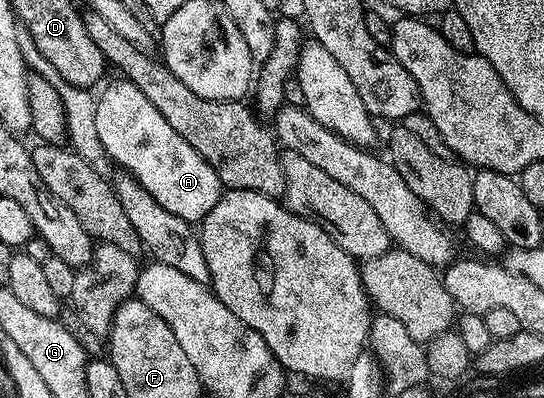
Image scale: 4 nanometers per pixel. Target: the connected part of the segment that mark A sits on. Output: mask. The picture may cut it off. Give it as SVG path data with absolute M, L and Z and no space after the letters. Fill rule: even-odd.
M118 78L115 84L108 85L102 93L99 91L96 97L97 133L100 134L101 145L113 163L119 169L122 167L121 171L129 174L164 210L168 210L168 214L191 222L203 220L208 210L216 206L224 191L224 185L220 182L216 170L212 170L209 162L200 158L200 154L196 154L196 150L192 150L192 146L188 146L188 142L184 142L184 138L180 138L180 134L176 134L172 126L168 126L164 114L160 114L160 110L156 110L156 106L152 106L152 102L144 98L144 94L140 94L132 81Z

